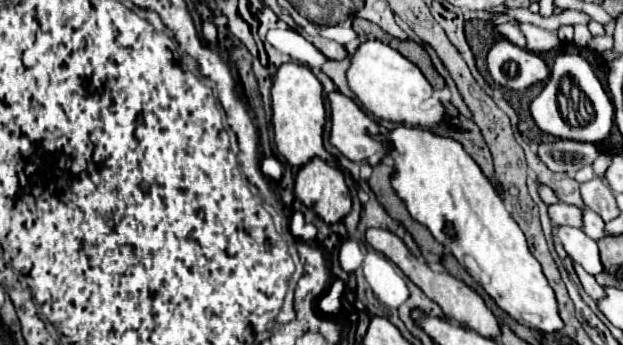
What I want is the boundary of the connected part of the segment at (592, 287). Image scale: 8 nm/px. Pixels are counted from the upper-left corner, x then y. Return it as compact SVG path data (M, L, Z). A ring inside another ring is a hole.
M575 264L575 272L577 272L577 276L579 276L579 280L581 280L583 288L585 288L585 292L587 292L593 300L601 300L601 298L605 298L605 290L603 290L603 286L599 286L597 280L595 280L591 274L587 274L579 264Z

